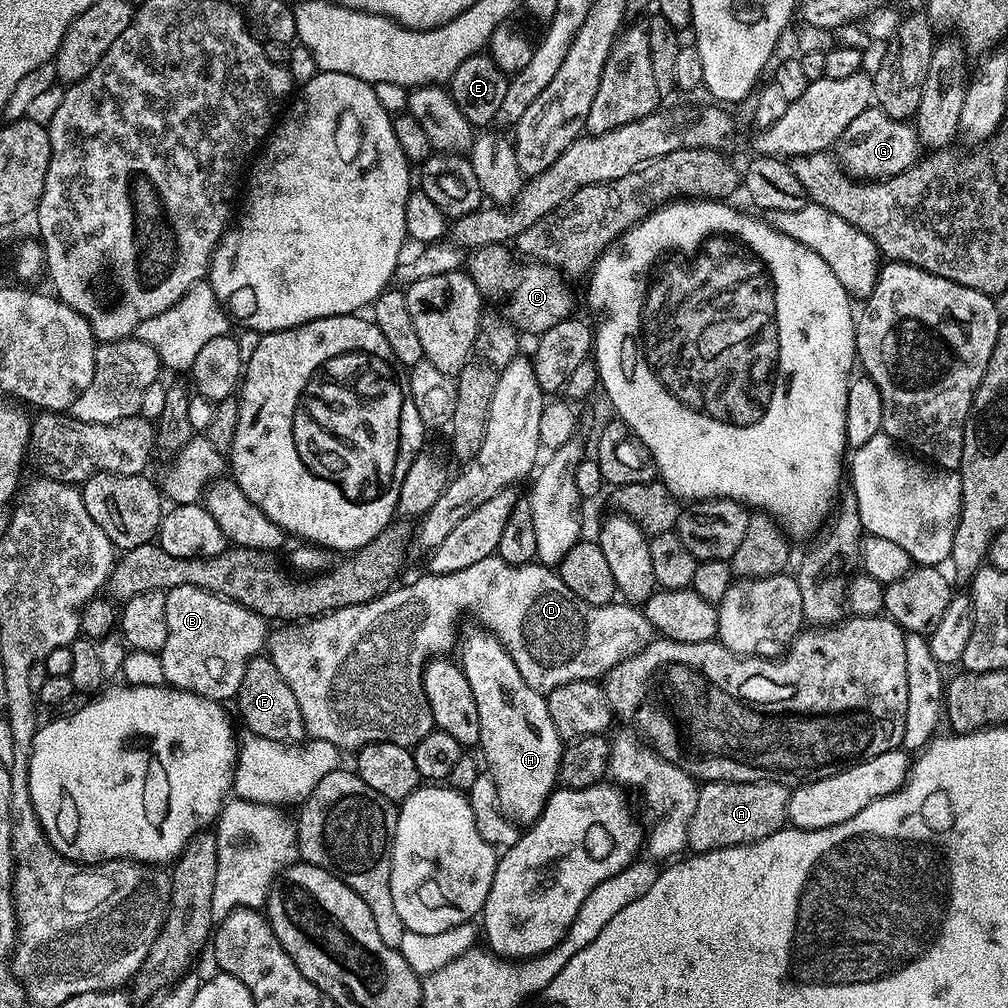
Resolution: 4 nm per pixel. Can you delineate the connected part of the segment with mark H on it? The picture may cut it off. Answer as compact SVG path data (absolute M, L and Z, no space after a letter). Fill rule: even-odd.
M479 627L463 629L458 640L458 663L466 674L466 682L470 682L470 690L474 690L474 703L478 705L478 726L480 727L479 751L484 751L483 763L487 775L491 776L498 790L498 802L504 815L515 820L517 825L533 824L542 814L546 802L557 787L558 766L562 741L558 730L554 730L554 722L550 722L548 701L539 692L535 692L522 678L514 658L500 645L500 639L491 632Z

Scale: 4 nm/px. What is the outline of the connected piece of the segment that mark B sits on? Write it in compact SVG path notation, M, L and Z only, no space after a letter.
M174 586L164 592L164 597L166 646L158 653L164 684L210 700L231 701L248 663L265 651L269 621L238 602L198 586Z

